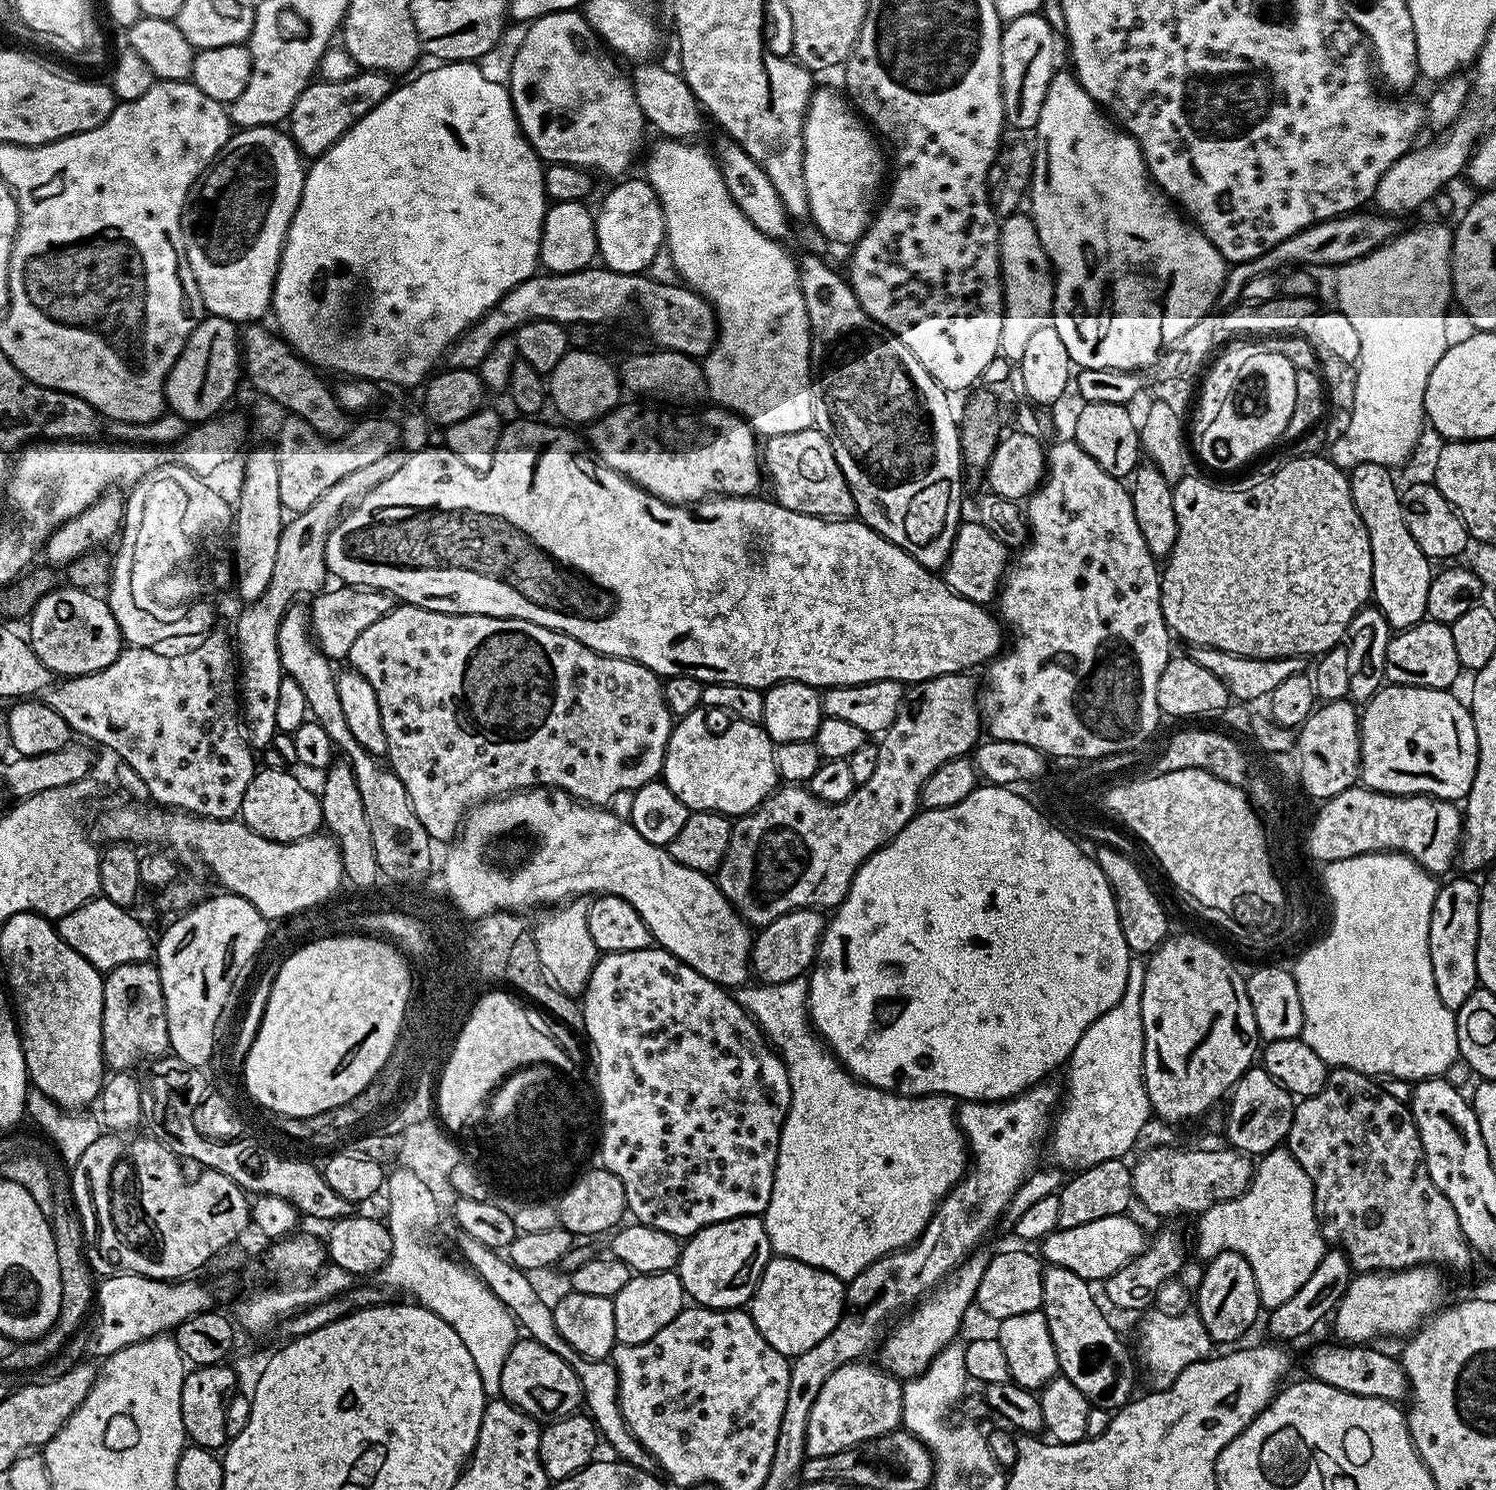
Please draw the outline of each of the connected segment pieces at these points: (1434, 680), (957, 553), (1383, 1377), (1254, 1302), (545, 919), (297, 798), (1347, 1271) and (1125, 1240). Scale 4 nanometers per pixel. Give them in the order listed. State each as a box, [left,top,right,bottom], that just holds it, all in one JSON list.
[[1384,618,1462,689],[942,522,1010,605],[1307,1342,1409,1402],[1194,1252,1262,1345],[532,898,600,996],[239,768,324,844],[1268,1248,1352,1342],[1043,1214,1146,1282]]

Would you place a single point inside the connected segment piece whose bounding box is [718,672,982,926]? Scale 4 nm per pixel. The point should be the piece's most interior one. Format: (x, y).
(793, 851)

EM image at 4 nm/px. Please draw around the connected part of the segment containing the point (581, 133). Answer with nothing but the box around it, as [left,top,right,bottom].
[510,11,646,177]

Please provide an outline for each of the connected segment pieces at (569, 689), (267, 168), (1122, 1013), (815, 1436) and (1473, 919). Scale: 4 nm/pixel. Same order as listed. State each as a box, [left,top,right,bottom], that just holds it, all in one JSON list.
[[347,602,674,841],[180,127,306,326],[1050,958,1153,1170],[806,1362,904,1456],[1430,878,1480,1013]]

